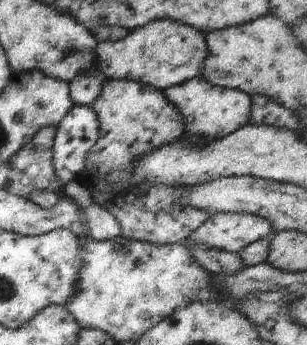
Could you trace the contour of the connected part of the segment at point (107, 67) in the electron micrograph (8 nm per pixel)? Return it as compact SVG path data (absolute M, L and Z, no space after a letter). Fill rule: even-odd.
M159 19L129 31L121 40L97 43L94 56L95 65L104 79L131 80L165 91L191 78L201 77L208 49L205 45L205 34L178 21Z

